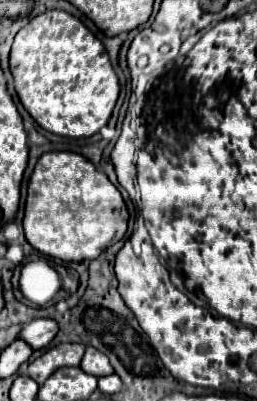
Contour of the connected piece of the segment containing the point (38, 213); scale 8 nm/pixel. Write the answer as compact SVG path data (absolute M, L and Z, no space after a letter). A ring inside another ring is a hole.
M53 151L39 157L35 171L29 179L25 217L23 217L25 237L39 253L61 259L61 261L97 259L109 245L123 239L127 231L127 217L129 213L121 193L107 179L105 173L95 169L95 165L89 159L71 151Z

